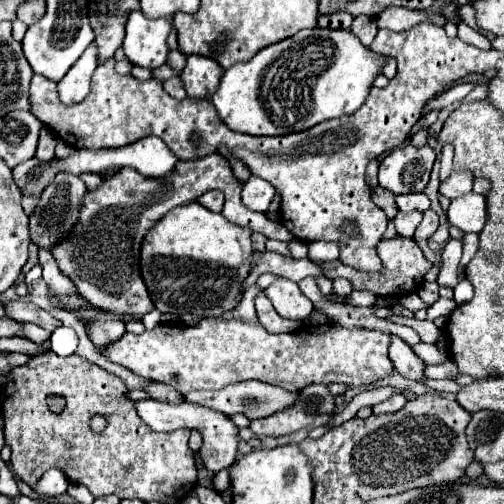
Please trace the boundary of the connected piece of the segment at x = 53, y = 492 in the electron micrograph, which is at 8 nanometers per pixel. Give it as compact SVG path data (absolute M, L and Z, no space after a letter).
M48 469L33 490L40 497L58 497L58 495L66 493L68 483L70 481L66 481L66 475L60 469Z

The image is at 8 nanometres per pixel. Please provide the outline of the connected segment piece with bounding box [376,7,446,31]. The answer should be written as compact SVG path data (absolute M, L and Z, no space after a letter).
M386 7L378 17L378 27L386 27L386 29L394 29L394 31L406 31L412 27L412 23L416 25L418 21L424 21L426 17L434 19L436 23L444 25L446 19L442 15L428 15L424 11L412 11L412 9L404 9L404 7Z

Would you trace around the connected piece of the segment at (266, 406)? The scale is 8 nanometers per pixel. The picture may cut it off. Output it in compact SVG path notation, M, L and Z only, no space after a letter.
M240 381L234 385L228 385L224 389L218 391L192 391L188 395L184 395L184 401L194 403L194 405L202 405L214 411L220 411L224 415L234 415L234 413L242 413L248 419L260 419L260 417L268 417L274 415L276 411L282 411L284 407L292 405L296 401L296 393L284 391L282 387L272 387L272 385L264 385L260 381Z

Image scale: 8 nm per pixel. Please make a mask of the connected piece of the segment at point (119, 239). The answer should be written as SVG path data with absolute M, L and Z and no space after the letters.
M214 153L190 163L178 161L174 175L166 179L144 179L132 169L118 171L116 175L104 179L96 191L88 191L80 207L80 221L74 225L66 243L60 243L52 249L52 255L56 257L60 271L76 283L80 295L86 297L94 307L144 317L154 309L138 269L140 243L146 231L170 209L192 203L210 189L220 189L226 195L222 213L228 221L258 231L268 239L294 239L280 223L270 221L264 213L256 213L244 207L240 201L242 183L234 179L228 161L220 153Z

